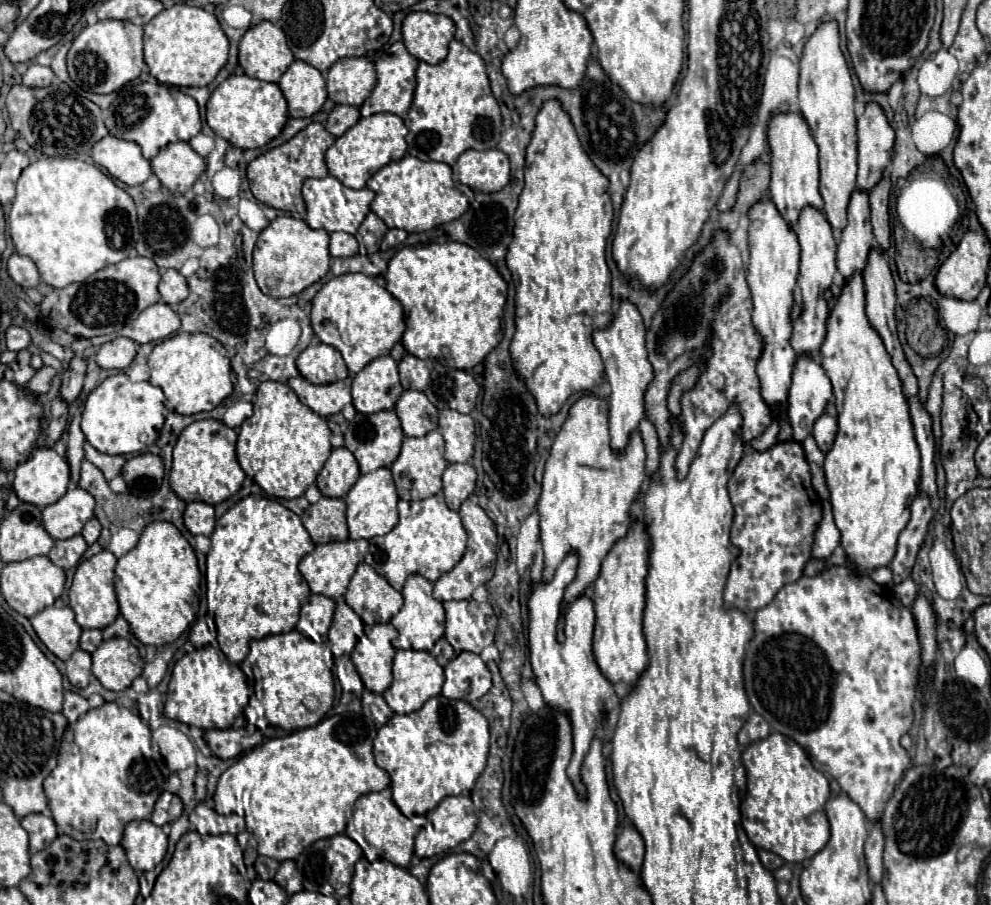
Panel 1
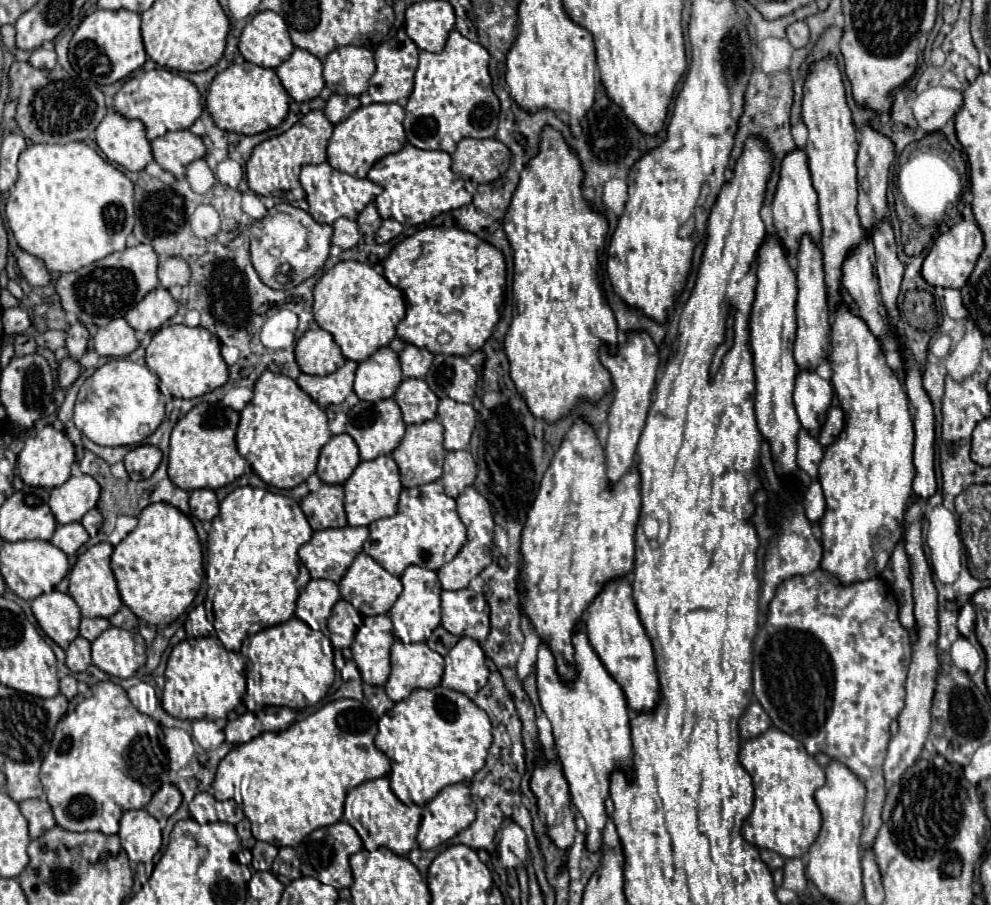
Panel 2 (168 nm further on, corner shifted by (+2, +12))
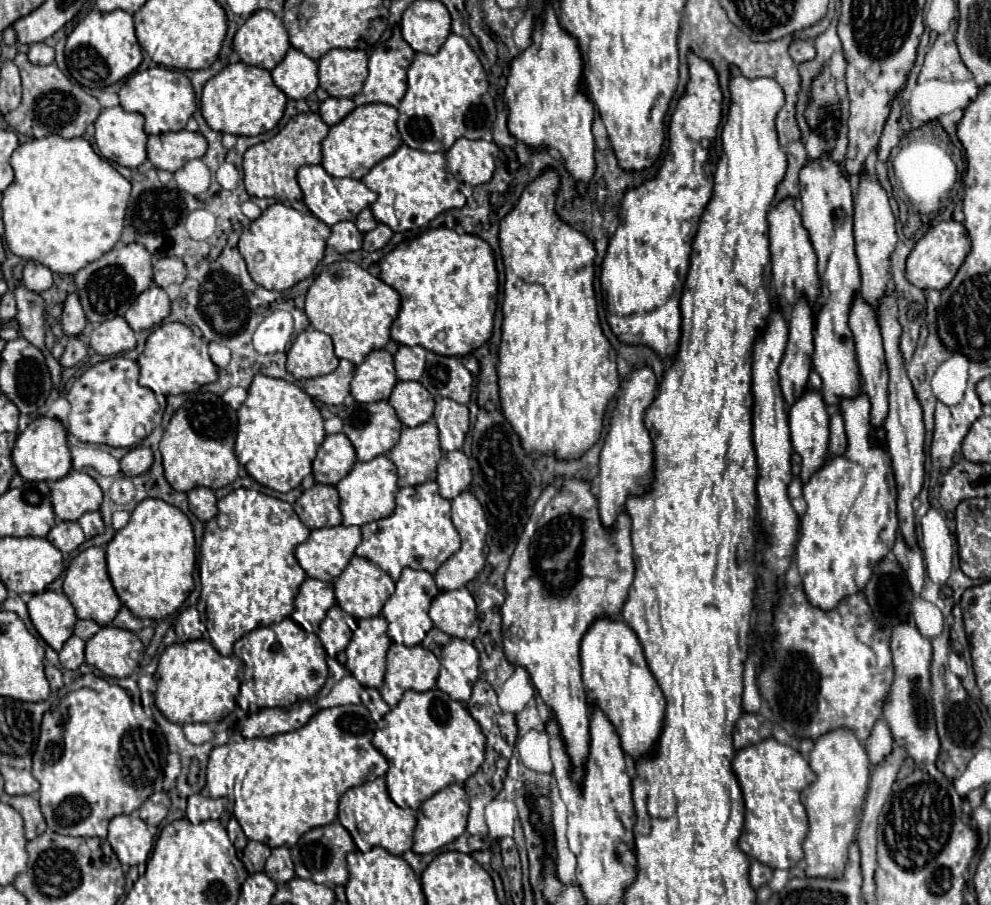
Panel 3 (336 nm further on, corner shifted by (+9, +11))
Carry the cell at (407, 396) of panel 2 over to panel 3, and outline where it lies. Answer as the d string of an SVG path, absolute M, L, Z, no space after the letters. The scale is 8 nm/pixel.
M396 382L388 402L400 422L410 428L428 422L434 412L434 398L420 382Z

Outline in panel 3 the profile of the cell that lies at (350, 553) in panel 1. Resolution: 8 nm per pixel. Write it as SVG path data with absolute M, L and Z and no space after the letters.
M332 526L312 530L308 540L296 548L296 560L302 570L316 580L334 582L360 544L358 526Z

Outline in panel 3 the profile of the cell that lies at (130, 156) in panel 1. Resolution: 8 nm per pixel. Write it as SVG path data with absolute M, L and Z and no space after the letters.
M120 106L106 108L94 122L96 146L100 154L126 168L138 168L146 162L146 134L142 130L144 118L126 112Z

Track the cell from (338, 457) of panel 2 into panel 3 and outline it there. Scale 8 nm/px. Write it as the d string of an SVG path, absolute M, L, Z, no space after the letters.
M342 432L326 436L312 464L314 480L318 484L338 484L352 470L354 462L356 462L354 446Z

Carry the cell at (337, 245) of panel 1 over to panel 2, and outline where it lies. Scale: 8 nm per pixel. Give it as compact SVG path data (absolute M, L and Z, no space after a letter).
M337 219L333 223L333 245L341 247L341 249L351 249L359 243L361 239L361 233L359 233L359 225L357 221L351 221L351 219Z

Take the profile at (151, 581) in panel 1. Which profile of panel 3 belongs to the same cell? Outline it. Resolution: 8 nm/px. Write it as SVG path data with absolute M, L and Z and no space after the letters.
M142 500L126 528L106 546L108 574L122 604L142 620L160 620L174 614L194 590L196 542L186 514L164 500Z

